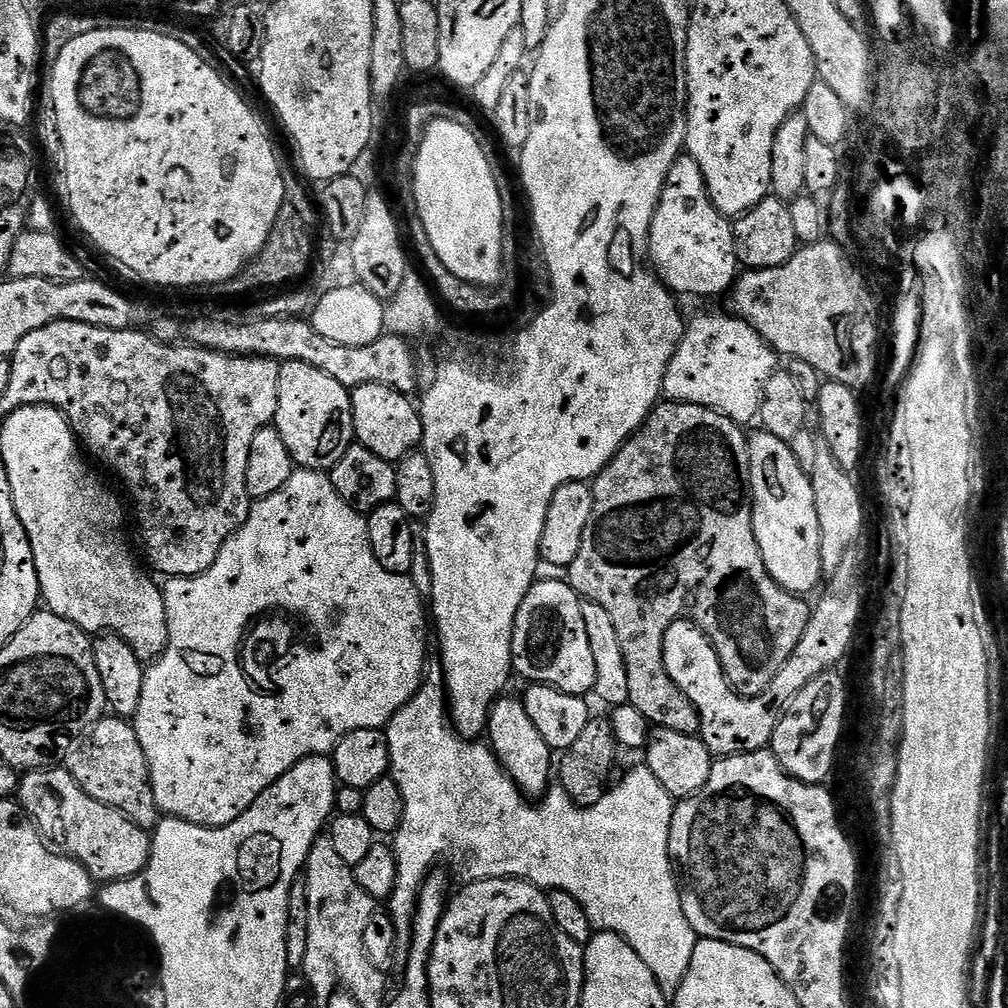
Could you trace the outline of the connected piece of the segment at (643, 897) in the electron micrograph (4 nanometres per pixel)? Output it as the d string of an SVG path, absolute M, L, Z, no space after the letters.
M436 662L427 665L424 683L414 694L414 698L410 698L410 702L406 702L406 706L402 706L402 710L398 710L394 714L391 722L386 725L386 735L388 737L388 770L393 782L398 786L398 790L402 790L402 806L404 807L402 822L390 840L390 847L398 866L398 878L394 882L392 895L386 901L388 916L392 919L393 930L396 931L397 961L403 962L408 958L408 951L412 945L412 919L416 916L416 903L420 897L420 888L424 884L424 880L439 865L436 864L439 860L449 860L450 863L456 864L457 870L465 876L463 879L468 882L473 880L527 880L528 883L541 890L553 892L566 890L566 894L578 898L582 910L586 910L586 918L590 918L593 929L618 934L632 947L634 954L638 954L638 958L642 958L642 962L646 962L650 974L654 974L654 978L660 983L660 988L665 996L671 998L676 995L680 989L682 978L686 978L686 970L690 970L690 958L694 958L694 946L698 937L690 926L690 922L686 922L686 914L682 910L680 901L678 876L674 871L672 855L668 853L674 798L664 789L662 782L658 782L658 778L654 778L651 770L646 766L630 769L625 774L624 781L617 788L615 785L598 803L589 808L582 808L579 804L575 804L566 794L566 790L559 786L549 787L539 803L533 806L518 790L516 783L508 777L508 773L497 760L496 753L487 743L473 742L471 739L460 736L452 727L449 713L446 711L444 670Z

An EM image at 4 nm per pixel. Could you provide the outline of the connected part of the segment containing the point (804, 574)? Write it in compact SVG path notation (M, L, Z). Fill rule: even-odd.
M756 430L748 436L748 478L752 498L752 525L766 570L787 592L808 594L826 572L820 549L818 506L814 506L812 477L792 453L791 443Z

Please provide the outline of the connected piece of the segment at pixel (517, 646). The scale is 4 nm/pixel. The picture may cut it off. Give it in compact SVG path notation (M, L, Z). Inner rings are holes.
M544 578L537 579L533 584L532 589L526 594L526 598L522 598L522 606L518 606L518 614L514 618L514 634L512 635L512 666L515 675L521 676L524 682L531 682L533 684L545 684L551 688L562 690L571 696L587 697L594 689L594 653L590 650L590 637L586 634L586 622L582 622L582 598L573 590L572 585L568 583L567 579L560 578L560 580L544 580Z

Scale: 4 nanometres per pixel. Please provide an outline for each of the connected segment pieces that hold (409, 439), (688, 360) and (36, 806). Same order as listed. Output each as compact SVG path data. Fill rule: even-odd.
M367 384L351 389L351 394L355 439L366 450L378 454L378 458L395 462L421 447L424 435L420 410L413 401L412 404L408 401L411 399L405 393L390 386Z
M727 315L700 316L685 327L668 364L662 392L669 401L697 404L748 426L760 415L766 382L778 371L778 353L744 320Z
M62 766L25 771L18 780L18 803L32 817L41 837L55 845L63 855L77 860L92 875L93 881L128 880L148 864L152 853L151 835L145 829L134 826L126 814L90 798L90 794L86 794L86 790L82 790L82 786L78 786L78 782L74 782L72 775Z

